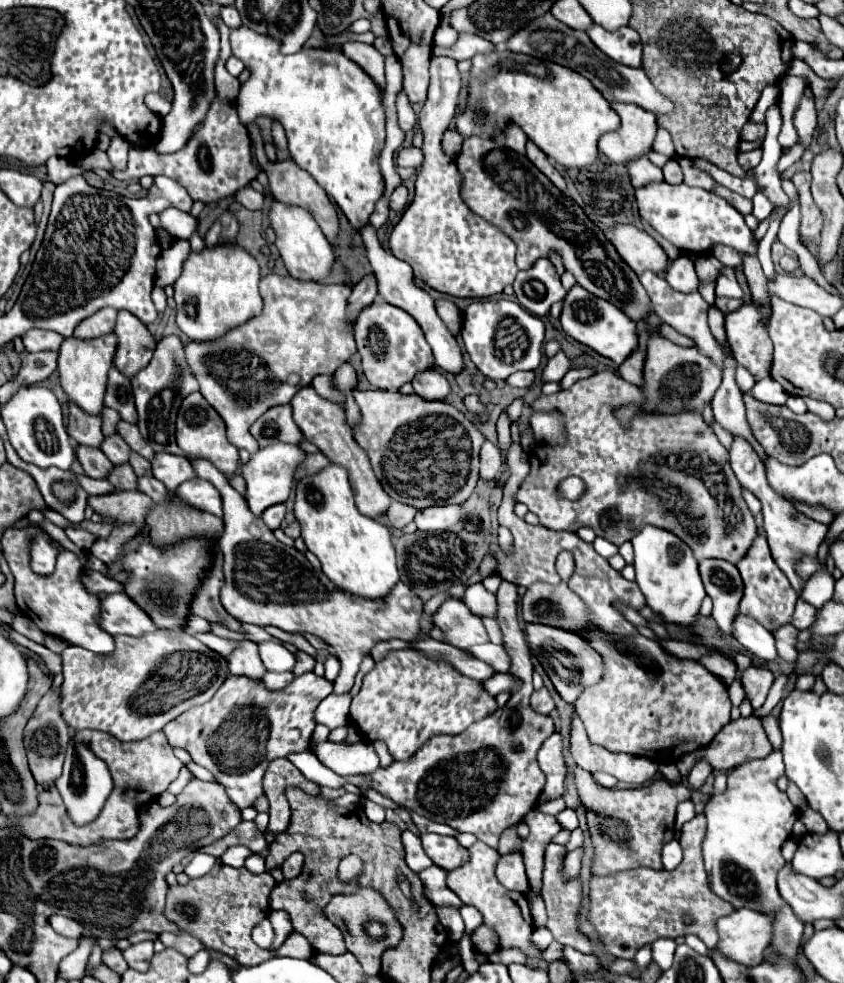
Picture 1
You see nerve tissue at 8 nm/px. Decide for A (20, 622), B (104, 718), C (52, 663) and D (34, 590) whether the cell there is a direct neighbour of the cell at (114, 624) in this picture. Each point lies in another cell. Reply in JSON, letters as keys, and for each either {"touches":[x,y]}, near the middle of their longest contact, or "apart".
{"A":"apart","B":{"touches":[133,635]},"C":"apart","D":{"touches":[98,624]}}

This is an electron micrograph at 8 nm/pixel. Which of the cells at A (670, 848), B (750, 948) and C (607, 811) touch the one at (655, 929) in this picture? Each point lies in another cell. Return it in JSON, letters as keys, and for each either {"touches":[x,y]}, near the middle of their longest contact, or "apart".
{"A":{"touches":[681,859]},"B":{"touches":[715,927]},"C":{"touches":[628,869]}}

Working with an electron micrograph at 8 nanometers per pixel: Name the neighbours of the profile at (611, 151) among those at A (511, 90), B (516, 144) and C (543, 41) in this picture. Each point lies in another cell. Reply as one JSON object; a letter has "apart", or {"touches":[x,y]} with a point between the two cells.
{"A":{"touches":[609,130]},"B":"apart","C":{"touches":[634,104]}}

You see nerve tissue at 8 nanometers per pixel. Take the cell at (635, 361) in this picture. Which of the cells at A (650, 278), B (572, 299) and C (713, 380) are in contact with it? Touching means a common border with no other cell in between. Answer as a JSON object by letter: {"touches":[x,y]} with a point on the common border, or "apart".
{"A":"apart","B":{"touches":[630,356]},"C":{"touches":[643,368]}}

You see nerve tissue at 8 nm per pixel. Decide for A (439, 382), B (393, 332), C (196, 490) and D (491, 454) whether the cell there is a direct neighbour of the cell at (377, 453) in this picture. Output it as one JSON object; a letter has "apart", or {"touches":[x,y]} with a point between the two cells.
{"A":{"touches":[428,400]},"B":{"touches":[388,390]},"C":"apart","D":{"touches":[479,460]}}

